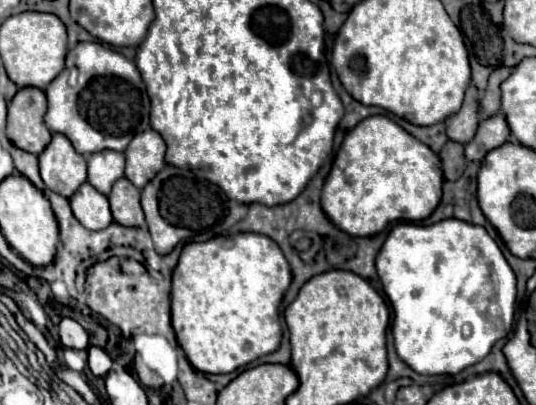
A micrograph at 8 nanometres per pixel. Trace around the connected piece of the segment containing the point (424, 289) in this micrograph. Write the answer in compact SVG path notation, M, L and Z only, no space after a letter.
M456 217L438 221L434 225L400 223L388 233L376 257L376 269L384 293L394 309L394 347L398 357L416 373L456 375L462 369L482 361L490 353L492 345L506 337L512 329L516 277L500 247L482 225L460 221Z

